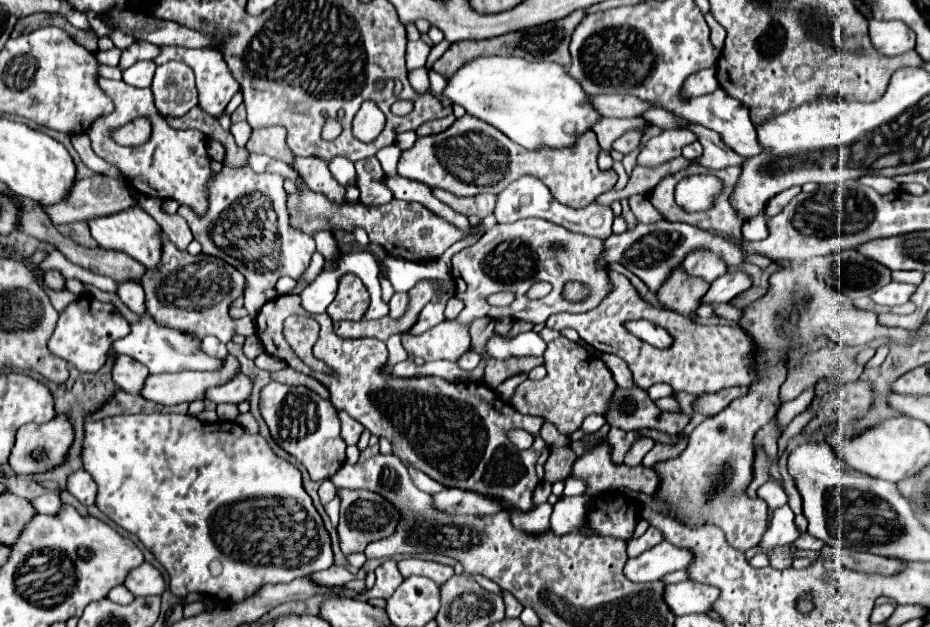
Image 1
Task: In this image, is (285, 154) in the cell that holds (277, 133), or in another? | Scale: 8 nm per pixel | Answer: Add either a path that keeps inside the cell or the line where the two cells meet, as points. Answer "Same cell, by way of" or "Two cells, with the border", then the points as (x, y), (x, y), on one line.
Same cell, by way of (277, 144)

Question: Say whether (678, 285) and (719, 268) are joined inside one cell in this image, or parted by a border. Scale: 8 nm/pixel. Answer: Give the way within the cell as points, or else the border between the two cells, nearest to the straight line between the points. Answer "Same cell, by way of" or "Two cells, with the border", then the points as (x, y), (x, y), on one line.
Two cells, with the border (681, 265), (683, 267), (684, 275), (686, 275), (686, 277), (690, 279), (703, 279), (704, 283), (710, 285)

